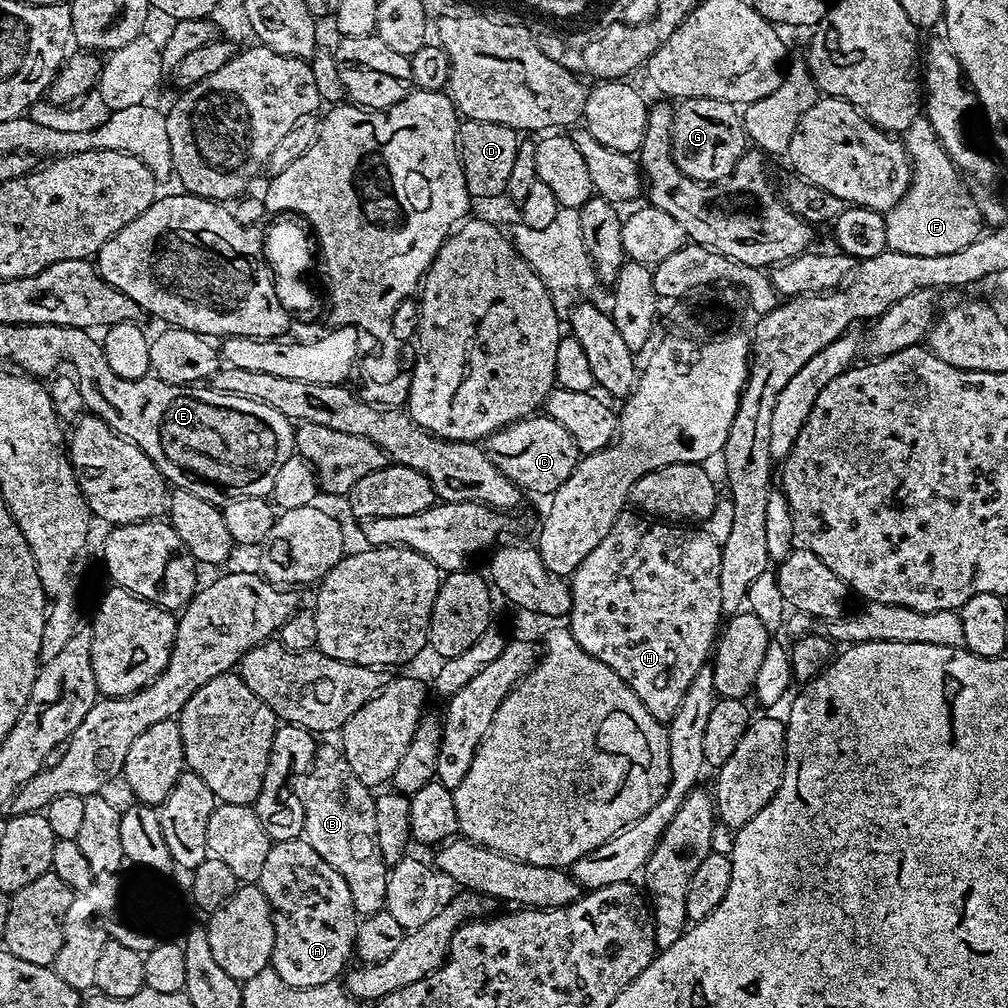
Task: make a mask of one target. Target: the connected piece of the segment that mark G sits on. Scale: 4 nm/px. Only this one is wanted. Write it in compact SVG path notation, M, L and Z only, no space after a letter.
M700 97L680 100L675 105L672 113L672 157L682 174L707 184L724 180L738 166L745 151L744 117L737 105Z

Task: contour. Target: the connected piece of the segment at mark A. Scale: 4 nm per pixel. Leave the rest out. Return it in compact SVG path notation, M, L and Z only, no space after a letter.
M297 838L294 840L278 840L273 843L270 854L266 854L266 863L262 869L262 878L258 881L258 886L262 890L262 894L266 894L266 902L270 902L270 910L272 911L274 950L272 951L270 967L278 974L278 978L282 982L286 982L286 986L294 986L295 988L322 986L326 982L336 980L339 977L339 972L342 971L341 973L343 973L349 967L348 959L353 959L356 946L356 929L358 927L358 913L354 906L354 898L350 898L350 886L346 886L346 878L342 878L342 874L338 874L338 870L334 870L334 866L330 866L330 862L326 862L326 858L322 858L322 854L318 854L318 850L314 850L314 846L310 846L307 840Z

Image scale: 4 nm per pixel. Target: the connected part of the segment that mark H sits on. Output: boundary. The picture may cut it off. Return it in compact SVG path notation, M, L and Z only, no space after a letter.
M625 510L620 513L614 526L610 526L610 534L606 534L606 538L602 538L602 542L598 542L598 546L594 546L594 550L590 550L590 554L586 554L584 561L577 566L570 577L572 589L570 631L572 637L576 639L578 646L582 646L582 650L586 650L586 654L590 654L606 666L610 666L610 670L614 670L614 674L618 674L618 678L622 678L626 682L626 686L630 686L630 690L634 690L634 694L638 694L642 706L646 706L646 710L650 710L652 717L665 726L674 718L674 714L678 714L678 706L682 706L682 698L686 698L686 690L690 690L690 682L694 682L698 670L702 670L709 663L718 633L722 628L722 589L718 586L722 571L720 545L718 542L714 542L714 538L710 538L710 534L703 527L681 526L676 522L649 518L636 510Z

